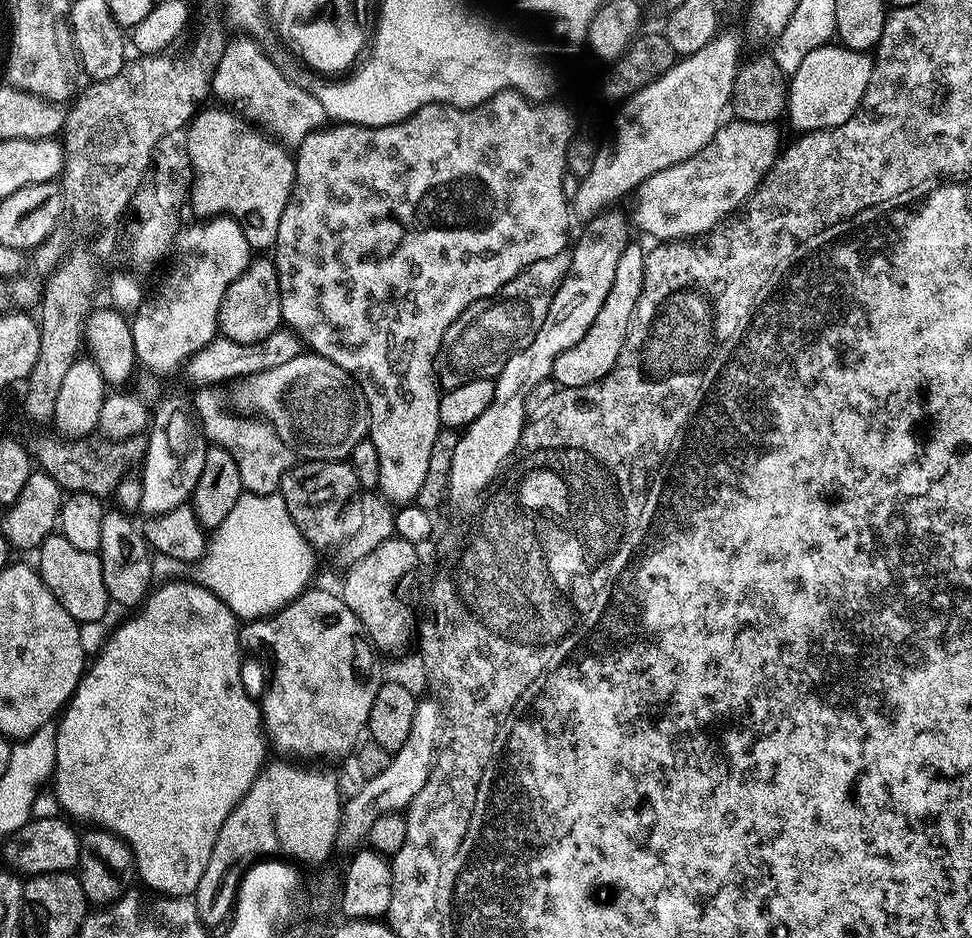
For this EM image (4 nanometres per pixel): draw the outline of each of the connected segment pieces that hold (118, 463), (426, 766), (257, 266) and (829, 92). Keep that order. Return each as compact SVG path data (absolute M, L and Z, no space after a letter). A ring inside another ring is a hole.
M144 434L125 440L103 438L63 440L55 435L52 436L44 436L37 442L36 452L34 448L34 460L68 494L89 492L101 498L111 497L116 491L118 482L122 482L131 473L128 471L131 468L139 469L143 465L144 456L148 452L148 438Z
M421 699L416 705L414 714L414 726L410 726L410 738L406 738L406 746L402 750L391 753L386 770L382 774L367 777L363 781L364 785L353 794L352 797L345 799L342 804L340 814L340 834L338 837L339 847L352 850L357 847L359 842L367 841L370 826L382 818L382 814L400 812L407 809L408 803L426 786L428 776L432 772L434 757L438 752L436 735L442 732L442 713L435 699Z
M253 259L248 268L237 280L230 282L222 302L218 306L218 332L219 335L230 338L234 342L262 342L266 334L274 334L276 328L281 327L282 306L280 305L280 283L276 273L275 259Z
M829 42L821 45L820 48L810 50L806 58L799 63L798 68L790 74L786 120L789 120L800 134L843 126L860 109L860 103L866 94L866 86L870 86L872 61L873 57L869 53L850 50L839 42Z

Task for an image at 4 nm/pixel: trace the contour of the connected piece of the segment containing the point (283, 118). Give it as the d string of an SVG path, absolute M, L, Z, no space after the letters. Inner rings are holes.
M229 39L222 62L218 62L215 99L220 99L217 101L221 105L230 106L231 111L284 146L298 146L311 132L325 127L328 115L322 110L322 102L302 90L302 86L288 80L252 39L240 39L244 40Z

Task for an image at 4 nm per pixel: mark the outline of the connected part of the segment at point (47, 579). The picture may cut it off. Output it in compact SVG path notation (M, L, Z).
M53 534L42 541L38 555L38 571L45 586L50 594L54 594L54 598L58 598L58 602L62 602L62 606L66 606L66 614L70 614L70 618L74 618L77 624L96 624L107 614L110 601L106 582L102 582L102 562L97 553L78 550L78 546L66 542L64 536Z

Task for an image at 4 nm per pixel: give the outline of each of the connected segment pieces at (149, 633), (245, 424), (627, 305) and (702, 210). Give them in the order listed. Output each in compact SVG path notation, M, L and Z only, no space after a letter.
M188 580L164 584L157 592L155 589L145 599L139 611L129 615L132 617L105 642L96 661L87 665L76 693L59 713L57 726L54 783L56 782L56 800L61 808L59 811L69 812L64 814L73 821L81 820L84 826L104 828L121 836L132 851L139 883L144 883L141 885L145 889L161 896L191 897L195 893L198 882L202 882L202 874L206 874L206 862L210 862L210 854L214 854L214 842L218 842L218 830L222 830L222 822L226 822L226 818L230 818L230 810L234 810L234 806L242 802L246 790L250 790L254 778L258 778L266 763L266 733L262 727L260 706L255 699L252 701L251 694L244 689L244 676L240 673L242 649L238 617L232 613L230 606L226 606L226 602L222 602L222 598L218 598L201 584Z
M204 386L190 396L190 404L209 445L226 450L234 462L238 462L238 474L242 478L244 492L254 496L270 496L279 489L282 474L292 467L294 453L282 438L273 430L272 425L248 414L237 414L220 401L215 387Z
M629 242L626 250L622 250L618 258L618 266L614 269L614 282L610 286L610 294L606 294L606 302L602 302L602 310L598 310L598 318L594 318L594 326L586 330L582 342L578 346L570 346L558 358L554 358L551 379L560 388L577 388L590 386L590 382L598 382L618 362L618 354L626 342L628 327L632 321L634 310L638 306L638 298L642 294L642 282L646 270L646 248L636 242Z
M735 118L721 123L714 136L692 157L671 165L668 169L658 170L641 182L634 192L636 209L630 212L631 223L635 227L637 224L646 235L653 236L653 241L656 242L682 240L712 231L717 224L727 220L747 201L764 179L764 175L776 163L776 158L782 151L780 132L776 127L775 123L759 124Z

